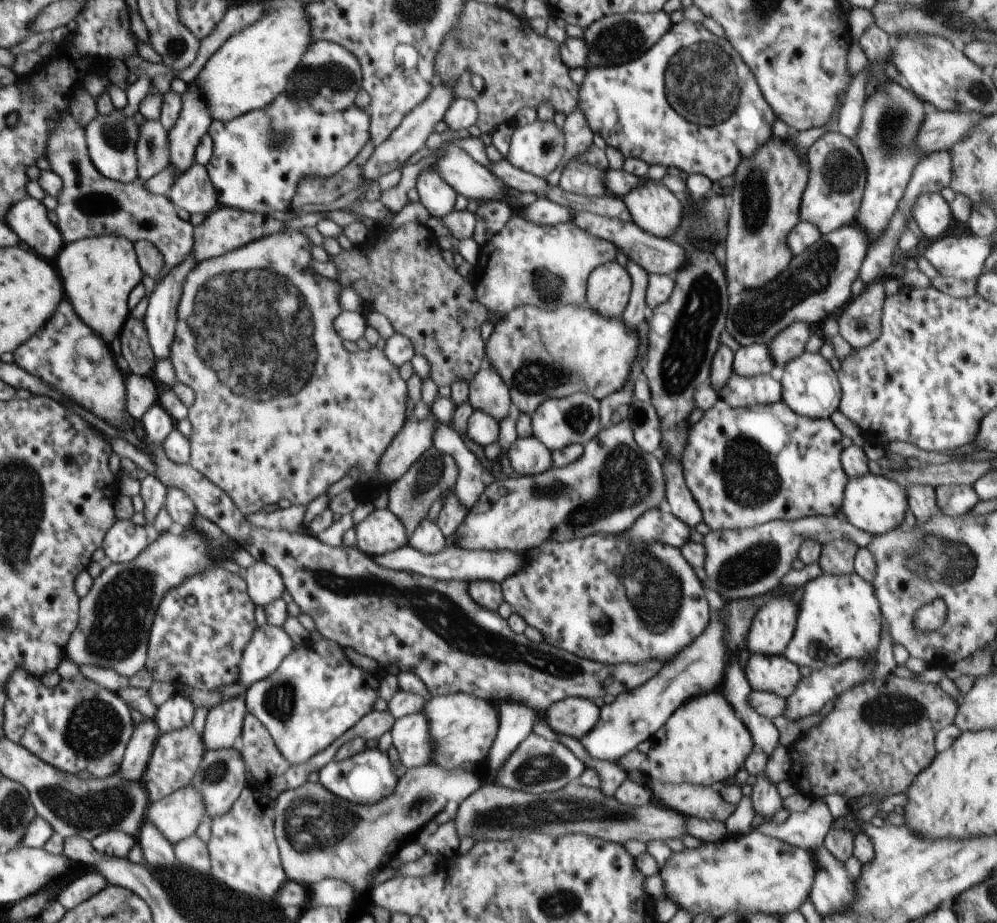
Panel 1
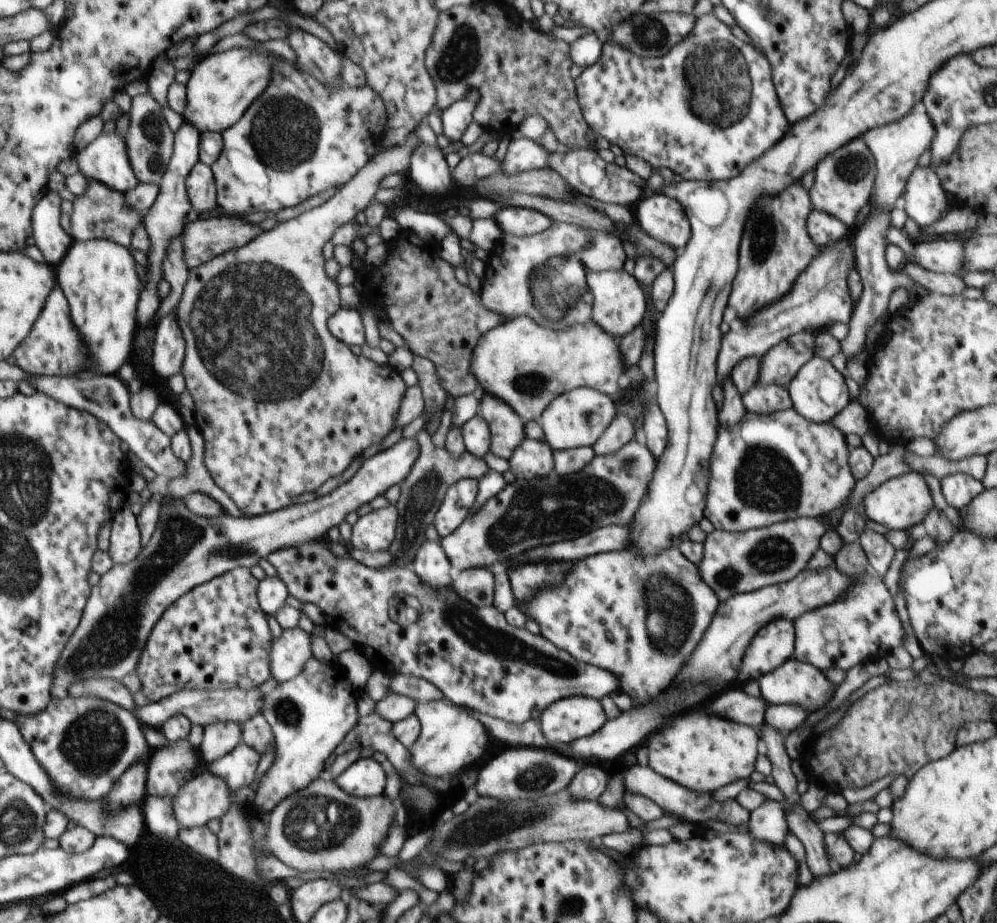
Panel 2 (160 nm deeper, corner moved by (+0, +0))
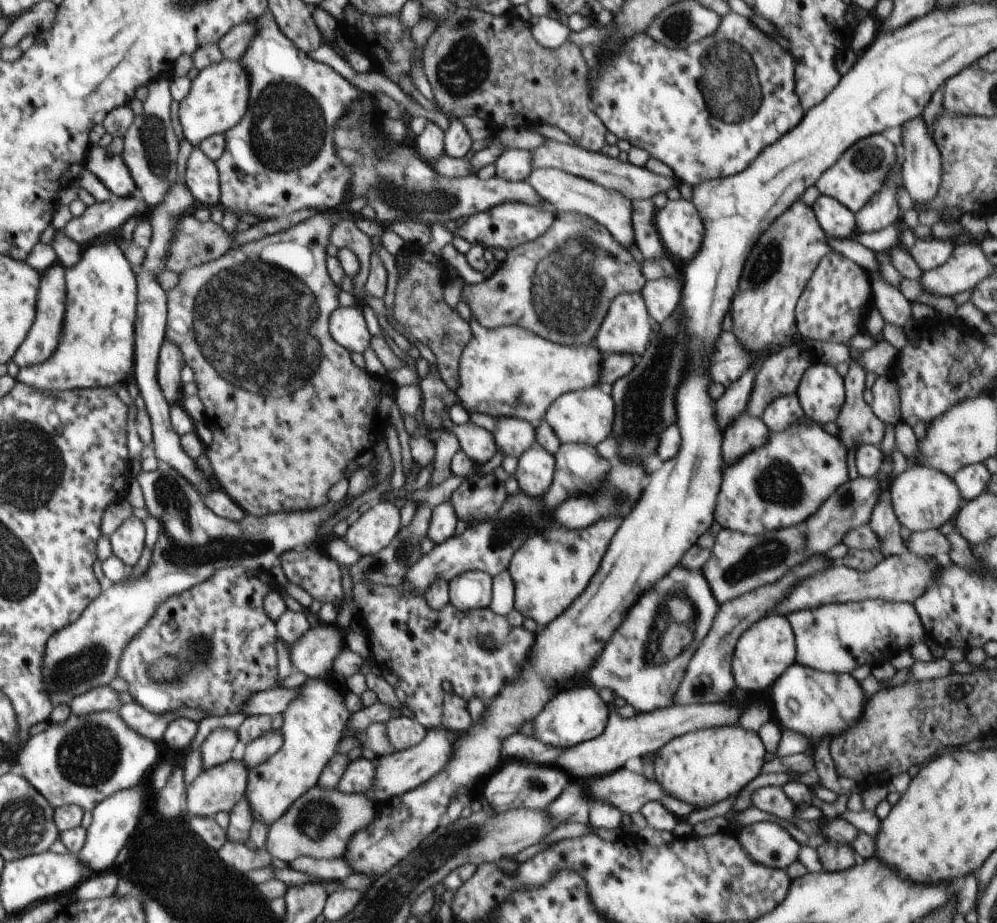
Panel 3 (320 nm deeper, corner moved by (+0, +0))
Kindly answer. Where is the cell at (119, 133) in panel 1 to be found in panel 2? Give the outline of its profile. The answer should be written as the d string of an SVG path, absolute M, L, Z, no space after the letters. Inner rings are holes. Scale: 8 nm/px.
M101 132L100 136L81 151L76 152L79 170L92 181L96 180L122 194L131 191L138 183L128 158L125 139L118 137L115 132Z

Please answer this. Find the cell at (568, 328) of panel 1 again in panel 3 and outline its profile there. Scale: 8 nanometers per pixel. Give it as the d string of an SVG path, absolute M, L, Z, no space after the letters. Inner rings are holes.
M472 322L473 336L462 351L459 362L459 385L455 390L459 404L472 415L490 415L532 420L542 420L552 402L564 393L591 387L599 382L602 352L594 345L566 346L546 342L540 336L519 326L506 325L495 329L484 328Z

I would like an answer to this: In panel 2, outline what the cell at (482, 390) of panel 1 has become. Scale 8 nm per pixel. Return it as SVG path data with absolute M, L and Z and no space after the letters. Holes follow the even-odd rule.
M479 393L479 396L479 414L489 424L490 432L492 433L489 452L500 458L509 460L513 455L514 449L526 438L525 422L503 400L487 393Z

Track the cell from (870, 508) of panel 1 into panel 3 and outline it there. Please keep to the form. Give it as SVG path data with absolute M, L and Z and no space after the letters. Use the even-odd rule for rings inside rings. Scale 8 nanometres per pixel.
M912 464L891 482L891 506L902 523L912 533L938 529L948 522L964 504L962 493L954 479L942 471Z

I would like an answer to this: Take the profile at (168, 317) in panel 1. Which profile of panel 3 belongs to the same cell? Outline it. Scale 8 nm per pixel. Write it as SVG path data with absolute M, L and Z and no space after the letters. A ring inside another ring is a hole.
M169 339L164 340L159 352L157 379L164 398L170 406L176 405L184 394L180 372L185 366L185 358L181 350Z

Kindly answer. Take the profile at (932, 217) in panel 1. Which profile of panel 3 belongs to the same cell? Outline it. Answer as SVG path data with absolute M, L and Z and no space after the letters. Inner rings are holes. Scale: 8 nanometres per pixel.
M922 116L906 122L906 126L902 126L902 147L899 149L899 157L901 164L901 180L903 186L910 193L914 201L918 201L919 205L935 198L937 190L941 183L941 152L934 140L933 134L926 127L926 122Z

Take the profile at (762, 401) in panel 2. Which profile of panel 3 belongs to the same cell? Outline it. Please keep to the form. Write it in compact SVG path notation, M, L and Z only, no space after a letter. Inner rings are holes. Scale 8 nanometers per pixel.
M794 394L774 399L762 413L761 419L774 433L785 431L790 425L806 420L806 416L799 398Z

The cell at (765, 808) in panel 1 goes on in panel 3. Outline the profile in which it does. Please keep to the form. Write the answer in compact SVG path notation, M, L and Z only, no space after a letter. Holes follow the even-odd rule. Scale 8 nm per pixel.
M774 822L746 825L736 839L755 863L765 867L785 869L799 858L801 845Z

